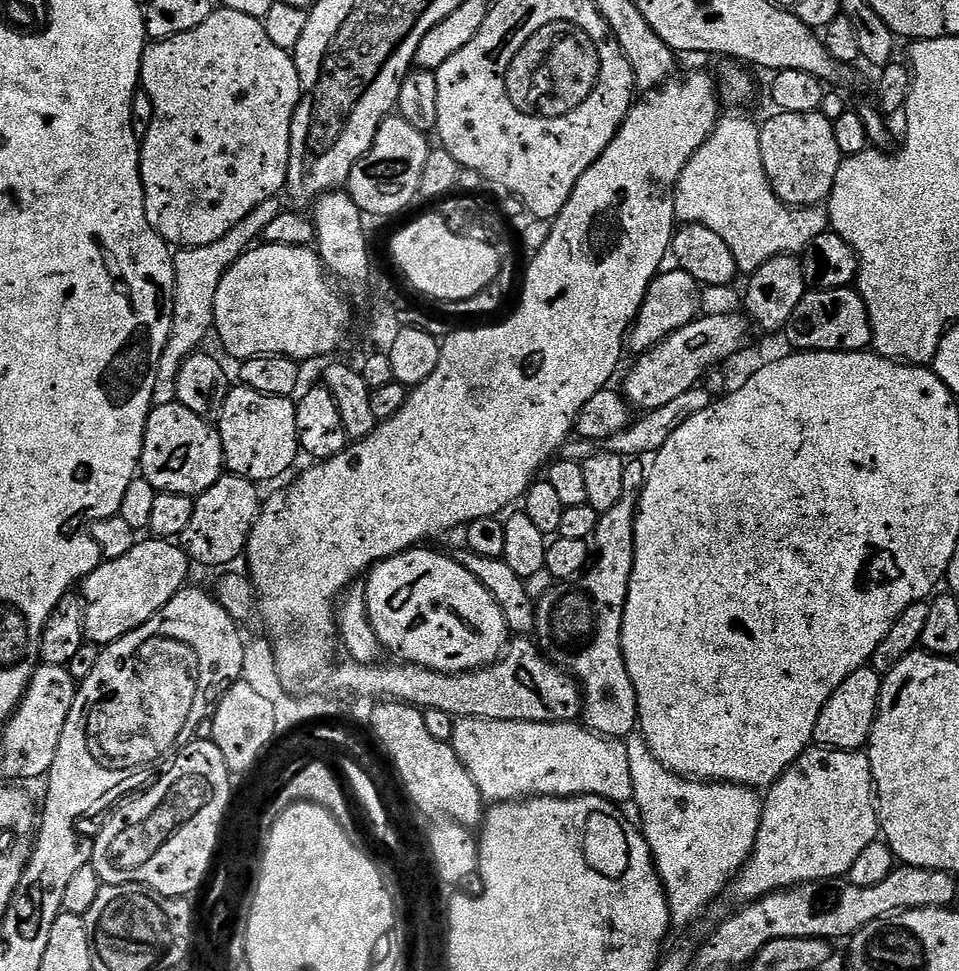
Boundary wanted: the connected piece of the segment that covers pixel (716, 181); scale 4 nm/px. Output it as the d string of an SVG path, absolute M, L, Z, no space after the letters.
M721 115L716 121L716 128L710 135L708 140L702 142L702 146L690 158L690 162L686 162L686 166L680 171L680 177L676 182L676 191L674 193L674 201L676 208L677 221L684 224L701 224L710 230L714 230L714 234L718 234L718 238L722 238L722 242L726 242L726 246L730 246L730 254L734 254L736 259L736 267L741 273L751 274L758 270L758 266L765 264L770 258L775 256L790 256L793 254L803 253L806 247L814 238L818 238L818 234L829 231L828 213L823 207L813 206L810 208L794 208L791 204L784 204L776 197L776 192L768 182L768 176L764 173L764 167L760 161L760 128L752 125L750 121L743 120L740 116Z

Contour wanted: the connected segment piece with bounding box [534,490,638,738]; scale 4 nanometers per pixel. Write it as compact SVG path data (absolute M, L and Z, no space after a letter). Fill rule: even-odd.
M625 491L618 503L602 513L596 535L594 563L579 578L571 582L556 582L549 587L546 595L534 604L534 643L541 653L546 654L557 668L564 669L578 681L582 689L582 720L599 736L627 738L637 731L636 691L634 682L626 670L624 651L620 648L624 607L628 597L628 583L634 566L634 546L636 545L636 505L635 491Z

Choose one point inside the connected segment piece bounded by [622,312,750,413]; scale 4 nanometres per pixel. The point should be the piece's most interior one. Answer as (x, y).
(677, 364)

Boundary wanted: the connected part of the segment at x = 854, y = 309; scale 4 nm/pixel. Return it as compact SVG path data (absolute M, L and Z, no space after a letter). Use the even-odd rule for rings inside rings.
M832 288L807 291L795 307L784 331L790 348L804 352L858 352L865 351L872 340L865 302L857 289Z

